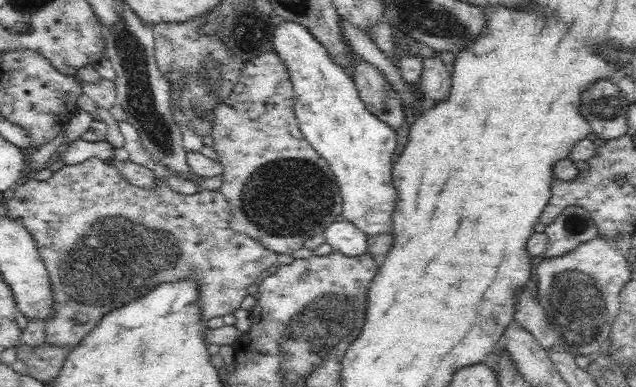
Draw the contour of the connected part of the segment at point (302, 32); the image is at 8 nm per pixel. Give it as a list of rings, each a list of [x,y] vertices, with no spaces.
[[[283,21],[276,26],[272,43],[274,51],[288,68],[289,81],[295,93],[294,112],[301,132],[308,143],[329,163],[339,185],[342,196],[341,216],[353,223],[365,236],[391,233],[392,214],[398,199],[392,179],[395,146],[397,146],[396,130],[370,113],[359,96],[354,78],[345,71],[346,68],[329,57],[327,48],[323,47],[303,24]]]

